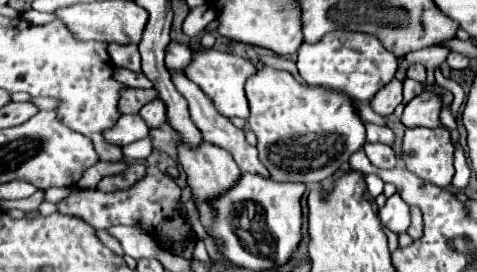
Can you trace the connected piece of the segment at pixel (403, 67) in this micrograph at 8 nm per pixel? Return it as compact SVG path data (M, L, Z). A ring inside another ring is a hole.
M432 46L415 52L411 52L404 57L403 62L399 65L395 77L401 82L404 82L407 78L406 72L408 67L411 64L419 63L425 66L427 69L427 79L425 81L425 85L431 86L435 82L435 68L445 62L448 54L449 49L443 46Z

